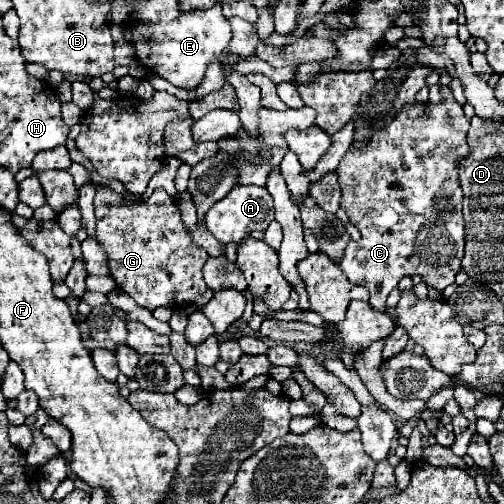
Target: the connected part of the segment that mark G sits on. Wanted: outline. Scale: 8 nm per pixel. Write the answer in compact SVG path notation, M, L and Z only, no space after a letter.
M101 188L95 194L95 218L97 218L97 240L107 252L109 258L109 270L111 276L117 280L119 288L127 292L139 306L147 310L155 310L159 306L169 306L169 308L181 308L191 302L195 302L197 296L207 292L205 280L203 280L203 264L207 262L209 254L195 246L181 222L181 214L175 208L173 198L163 190L155 190L149 200L145 202L131 202L123 198L119 192L111 188Z

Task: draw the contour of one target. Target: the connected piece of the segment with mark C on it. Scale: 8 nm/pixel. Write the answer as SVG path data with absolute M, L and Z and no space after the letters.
M439 86L439 90L443 96L439 104L405 104L391 122L373 128L365 148L349 150L337 168L343 192L341 208L361 232L359 240L347 244L339 268L351 282L361 284L371 292L369 304L377 310L385 310L389 292L397 288L403 276L419 274L423 276L425 284L445 290L445 286L455 282L455 274L461 268L465 234L461 216L463 192L457 178L457 162L469 152L465 142L469 118L455 102L449 86Z

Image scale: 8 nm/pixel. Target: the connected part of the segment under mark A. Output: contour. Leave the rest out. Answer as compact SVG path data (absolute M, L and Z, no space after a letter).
M235 184L231 188L231 192L219 200L215 206L209 208L207 216L205 216L205 224L207 230L221 240L223 244L227 242L241 242L245 236L249 236L253 230L265 230L269 226L269 222L273 220L273 212L271 212L271 194L267 192L267 188L263 186L241 186Z

